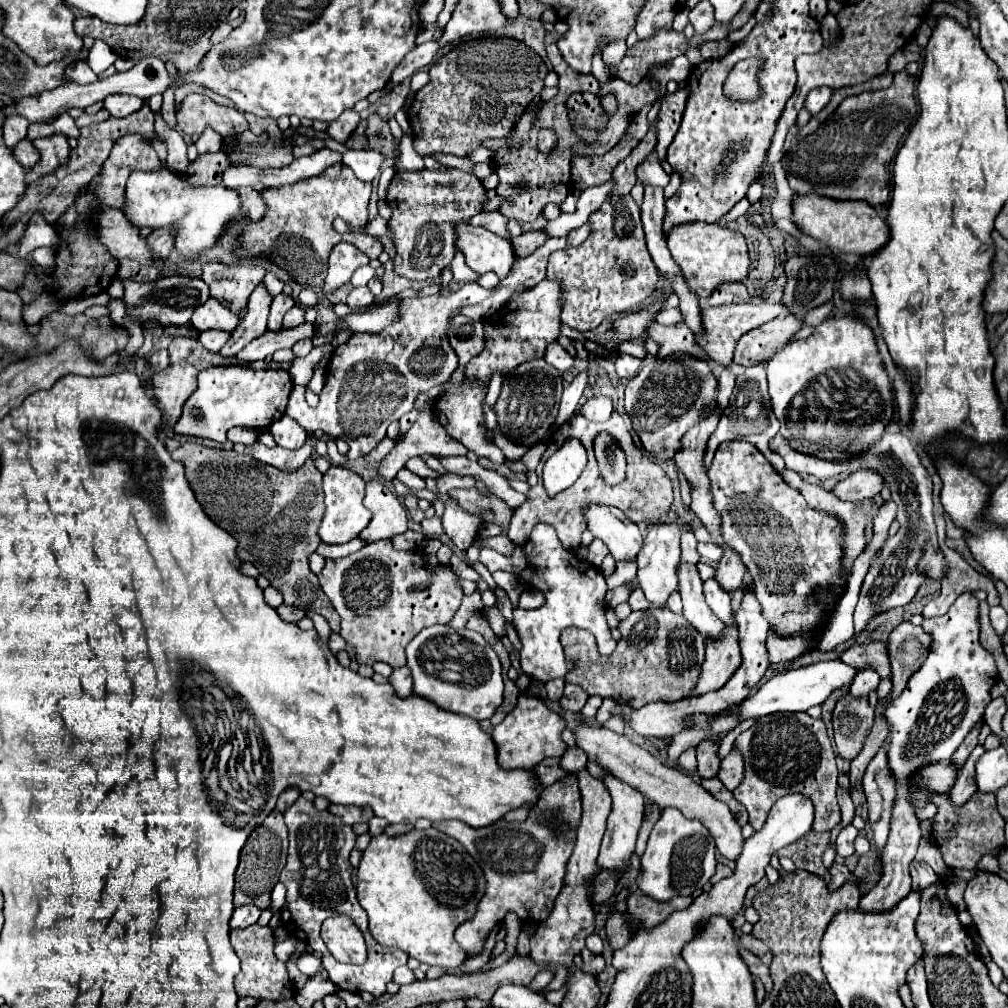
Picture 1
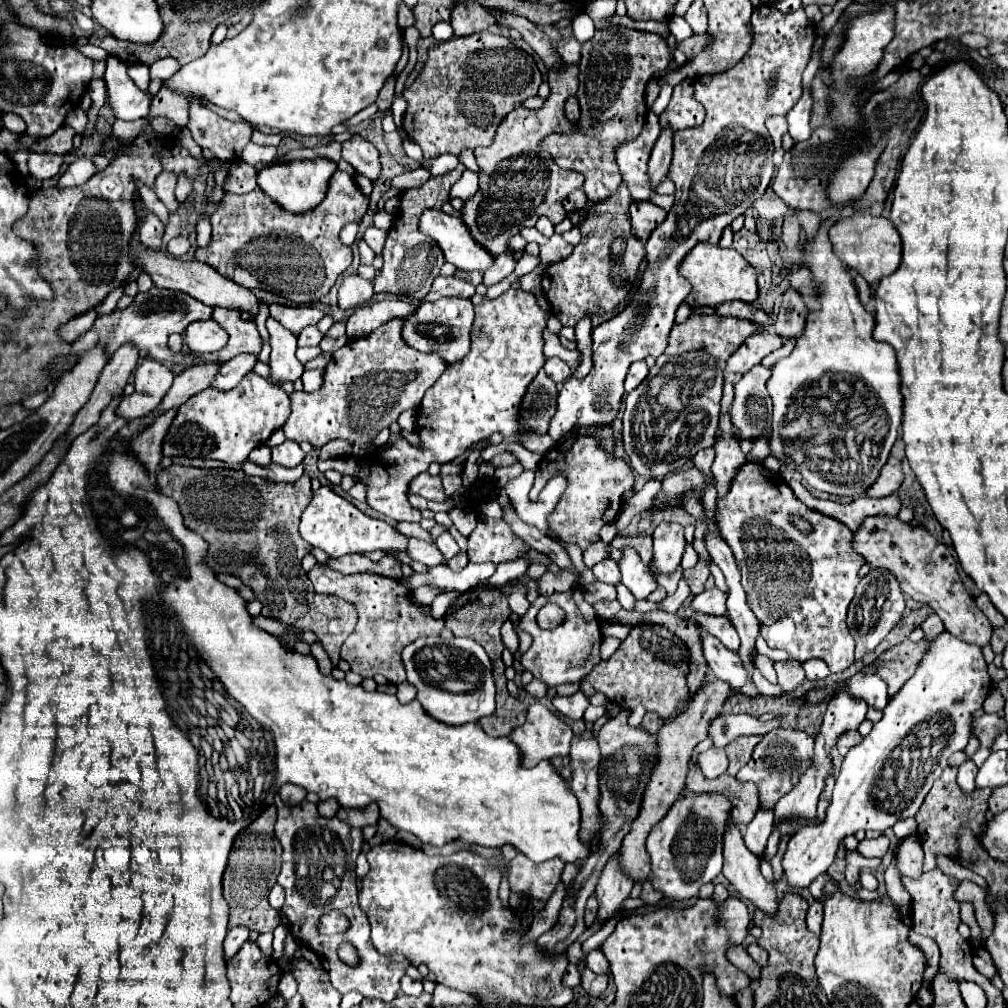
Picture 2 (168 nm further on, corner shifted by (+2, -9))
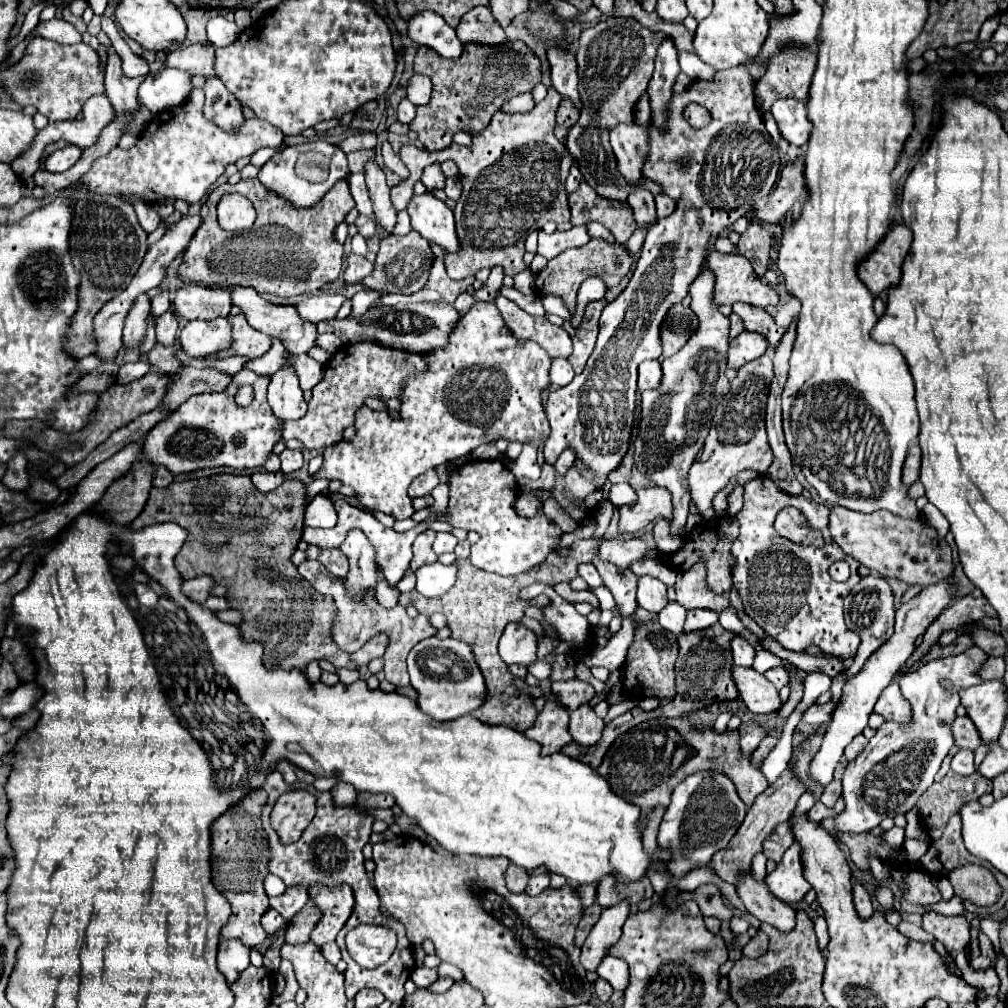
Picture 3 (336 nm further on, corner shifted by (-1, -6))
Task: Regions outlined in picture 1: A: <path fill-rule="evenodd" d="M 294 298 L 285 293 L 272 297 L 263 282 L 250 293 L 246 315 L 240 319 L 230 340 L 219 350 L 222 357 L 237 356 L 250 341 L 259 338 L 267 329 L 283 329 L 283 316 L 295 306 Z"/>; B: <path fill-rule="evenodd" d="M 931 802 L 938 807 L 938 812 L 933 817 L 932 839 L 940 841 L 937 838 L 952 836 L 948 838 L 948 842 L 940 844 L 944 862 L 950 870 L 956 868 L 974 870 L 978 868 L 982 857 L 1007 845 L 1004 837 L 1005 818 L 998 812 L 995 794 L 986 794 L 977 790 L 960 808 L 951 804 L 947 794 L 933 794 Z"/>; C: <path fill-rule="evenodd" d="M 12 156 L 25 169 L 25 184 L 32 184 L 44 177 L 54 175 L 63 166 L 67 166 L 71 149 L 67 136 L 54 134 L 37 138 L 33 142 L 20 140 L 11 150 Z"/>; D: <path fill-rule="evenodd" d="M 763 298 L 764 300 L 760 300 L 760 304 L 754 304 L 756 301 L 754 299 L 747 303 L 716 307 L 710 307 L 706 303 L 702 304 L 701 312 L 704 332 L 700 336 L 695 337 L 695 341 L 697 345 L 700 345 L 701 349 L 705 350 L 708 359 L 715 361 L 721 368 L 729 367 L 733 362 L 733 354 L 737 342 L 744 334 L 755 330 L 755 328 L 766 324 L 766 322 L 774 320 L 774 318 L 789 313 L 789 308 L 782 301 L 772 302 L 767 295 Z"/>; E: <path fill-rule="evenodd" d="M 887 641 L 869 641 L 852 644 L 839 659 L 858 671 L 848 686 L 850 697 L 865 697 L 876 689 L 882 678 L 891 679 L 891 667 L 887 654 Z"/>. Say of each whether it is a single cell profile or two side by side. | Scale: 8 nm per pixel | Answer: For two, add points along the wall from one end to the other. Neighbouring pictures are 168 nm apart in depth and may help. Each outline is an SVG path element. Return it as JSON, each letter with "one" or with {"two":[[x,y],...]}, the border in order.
{"A":{"two":[[273,297],[268,307],[268,328]]},"B":"one","C":{"two":[[33,142],[32,145],[38,153],[38,158],[26,170]]},"D":"one","E":{"two":[[858,670],[861,667],[870,666],[877,672],[880,679]]}}

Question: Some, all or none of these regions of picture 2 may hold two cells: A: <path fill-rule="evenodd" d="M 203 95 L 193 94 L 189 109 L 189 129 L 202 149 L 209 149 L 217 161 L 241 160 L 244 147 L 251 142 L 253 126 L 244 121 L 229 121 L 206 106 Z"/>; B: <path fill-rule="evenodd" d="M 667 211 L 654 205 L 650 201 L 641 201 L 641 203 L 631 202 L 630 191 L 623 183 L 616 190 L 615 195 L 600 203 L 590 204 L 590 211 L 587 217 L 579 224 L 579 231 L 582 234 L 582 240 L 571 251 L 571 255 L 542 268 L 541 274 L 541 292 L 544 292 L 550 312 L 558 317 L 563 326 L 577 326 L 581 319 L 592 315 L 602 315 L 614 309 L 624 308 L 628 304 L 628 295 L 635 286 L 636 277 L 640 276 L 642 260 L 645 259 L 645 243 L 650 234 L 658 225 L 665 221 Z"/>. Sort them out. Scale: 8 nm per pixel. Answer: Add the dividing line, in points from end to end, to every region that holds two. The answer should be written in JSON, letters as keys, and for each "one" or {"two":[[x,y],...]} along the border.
{"A":"one","B":{"two":[[631,202],[627,213],[631,231],[644,243]]}}

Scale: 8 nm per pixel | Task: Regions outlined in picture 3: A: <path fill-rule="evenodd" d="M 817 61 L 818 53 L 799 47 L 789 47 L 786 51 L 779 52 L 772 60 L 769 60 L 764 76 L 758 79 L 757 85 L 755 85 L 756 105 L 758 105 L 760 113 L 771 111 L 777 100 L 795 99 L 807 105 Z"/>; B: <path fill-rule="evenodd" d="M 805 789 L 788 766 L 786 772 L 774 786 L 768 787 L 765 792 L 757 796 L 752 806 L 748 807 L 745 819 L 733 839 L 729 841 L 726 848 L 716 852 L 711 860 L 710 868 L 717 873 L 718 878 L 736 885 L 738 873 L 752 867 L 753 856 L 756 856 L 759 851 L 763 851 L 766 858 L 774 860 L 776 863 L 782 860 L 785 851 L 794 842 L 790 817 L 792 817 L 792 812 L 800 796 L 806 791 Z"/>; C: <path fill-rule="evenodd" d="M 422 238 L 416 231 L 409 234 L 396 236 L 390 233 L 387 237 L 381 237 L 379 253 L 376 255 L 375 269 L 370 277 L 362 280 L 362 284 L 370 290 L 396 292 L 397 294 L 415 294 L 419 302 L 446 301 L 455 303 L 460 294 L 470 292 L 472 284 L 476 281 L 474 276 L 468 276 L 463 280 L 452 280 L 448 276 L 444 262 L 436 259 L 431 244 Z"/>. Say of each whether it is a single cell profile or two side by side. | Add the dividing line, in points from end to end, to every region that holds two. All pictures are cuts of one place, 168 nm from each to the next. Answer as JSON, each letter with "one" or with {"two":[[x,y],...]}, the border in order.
{"A":"one","B":{"two":[[789,821],[783,821],[774,830],[762,843],[762,850]]},"C":{"two":[[436,259],[432,263],[428,277],[420,291]]}}

